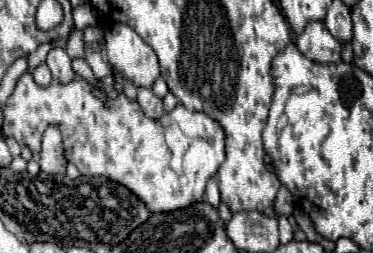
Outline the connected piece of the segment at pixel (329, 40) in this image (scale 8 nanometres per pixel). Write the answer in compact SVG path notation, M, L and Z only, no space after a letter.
M309 21L305 31L297 37L297 47L305 57L317 63L337 63L341 59L341 43L327 33L323 21Z

